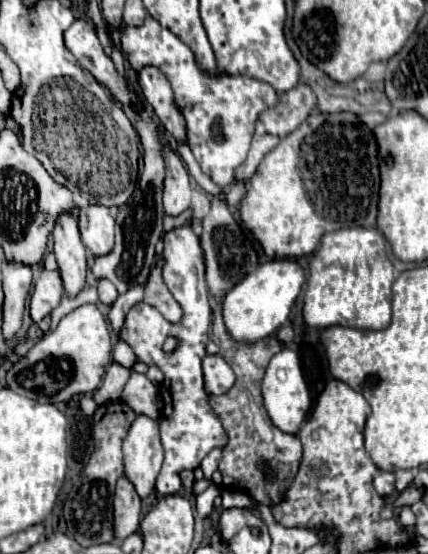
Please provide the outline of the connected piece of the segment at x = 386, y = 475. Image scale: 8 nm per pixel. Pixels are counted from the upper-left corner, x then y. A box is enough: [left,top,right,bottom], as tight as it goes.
[374,472,396,496]

